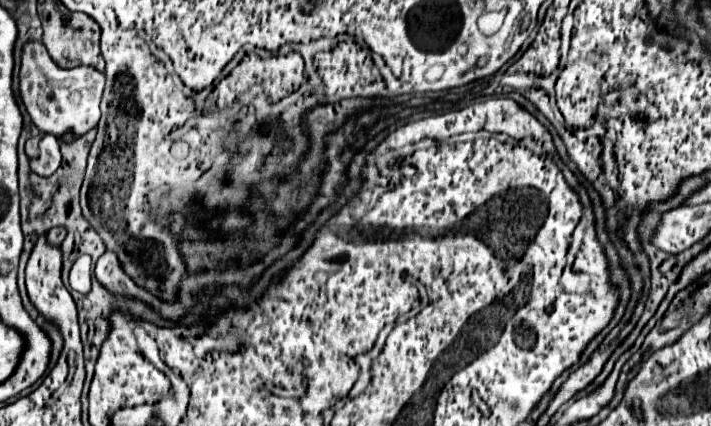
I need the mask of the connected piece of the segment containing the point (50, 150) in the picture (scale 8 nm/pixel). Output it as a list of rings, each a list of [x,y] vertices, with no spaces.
[[[47,134],[39,142],[39,154],[37,158],[31,158],[31,170],[39,176],[51,176],[61,164],[61,152],[59,152],[59,140],[51,134]]]

